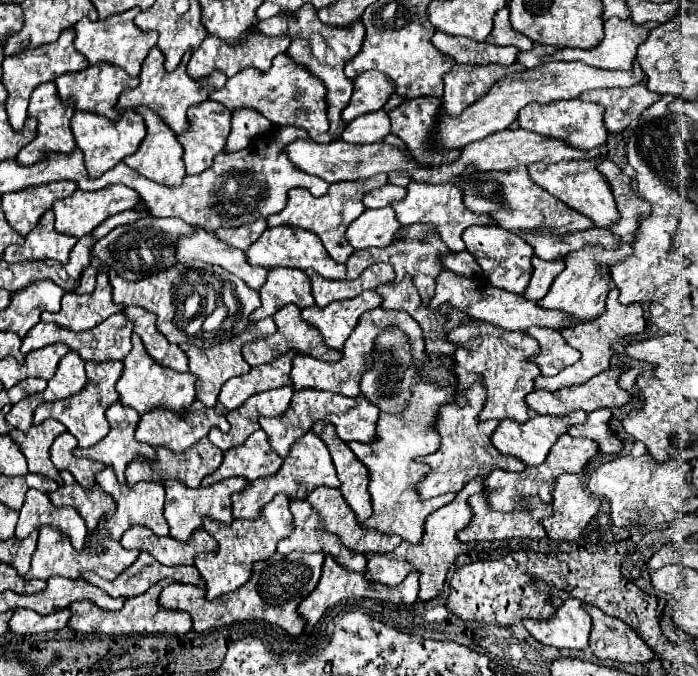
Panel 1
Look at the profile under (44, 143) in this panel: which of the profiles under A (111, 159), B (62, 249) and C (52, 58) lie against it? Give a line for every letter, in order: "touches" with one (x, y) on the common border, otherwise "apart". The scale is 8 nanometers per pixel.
A: touches (71, 130)
B: apart
C: touches (31, 94)

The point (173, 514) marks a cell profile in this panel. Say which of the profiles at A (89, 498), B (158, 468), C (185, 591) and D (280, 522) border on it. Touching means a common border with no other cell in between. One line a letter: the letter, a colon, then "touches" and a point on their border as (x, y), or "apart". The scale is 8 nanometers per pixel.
A: apart
B: touches (182, 483)
C: apart
D: touches (217, 521)

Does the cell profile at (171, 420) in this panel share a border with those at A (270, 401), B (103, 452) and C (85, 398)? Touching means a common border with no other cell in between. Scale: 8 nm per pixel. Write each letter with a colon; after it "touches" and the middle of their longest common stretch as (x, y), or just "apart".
A: touches (219, 428)
B: touches (140, 441)
C: apart

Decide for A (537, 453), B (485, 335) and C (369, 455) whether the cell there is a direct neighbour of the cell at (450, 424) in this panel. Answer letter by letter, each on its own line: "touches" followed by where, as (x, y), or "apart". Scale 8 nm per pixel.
A: touches (504, 453)
B: touches (483, 402)
C: touches (431, 453)

